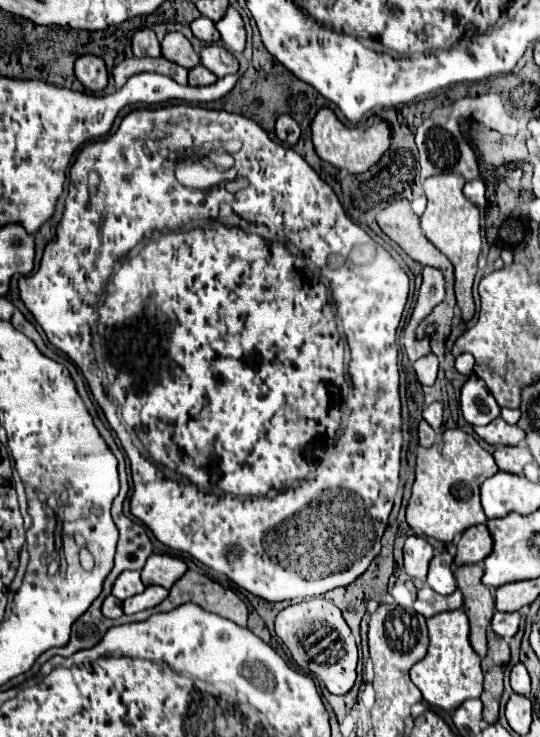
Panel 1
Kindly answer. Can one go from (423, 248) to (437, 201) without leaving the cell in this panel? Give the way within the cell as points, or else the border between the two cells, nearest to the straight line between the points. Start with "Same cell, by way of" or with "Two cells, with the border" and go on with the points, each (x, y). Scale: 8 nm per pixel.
Two cells, with the border (420, 220), (426, 238), (434, 246), (437, 246), (438, 250), (450, 260), (453, 264), (453, 270)

